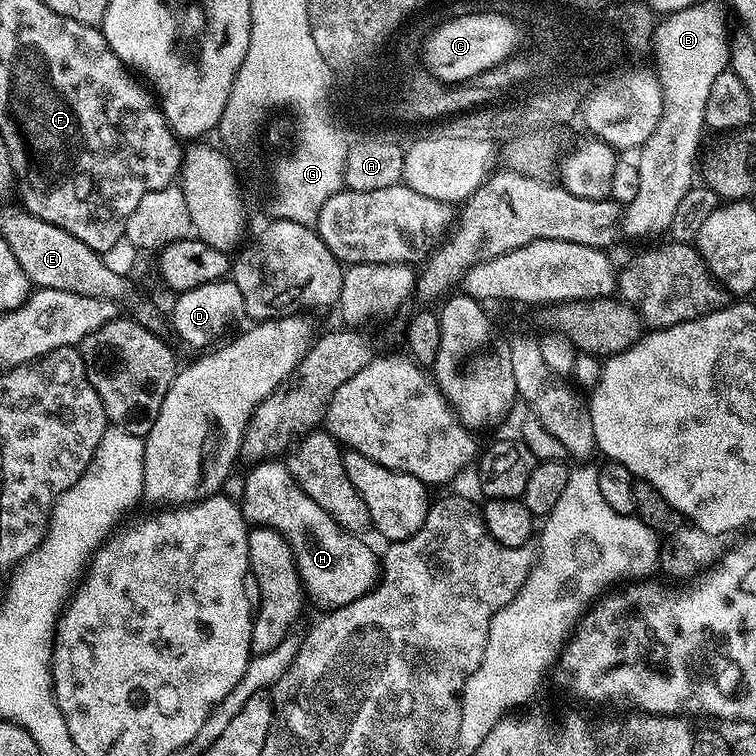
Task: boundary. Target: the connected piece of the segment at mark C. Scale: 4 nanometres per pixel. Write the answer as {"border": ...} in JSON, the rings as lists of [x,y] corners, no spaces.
{"border":[[[478,12],[454,17],[438,25],[423,41],[422,61],[433,76],[449,85],[463,85],[475,81],[482,70],[499,63],[517,51],[516,28],[507,16],[494,12]]]}

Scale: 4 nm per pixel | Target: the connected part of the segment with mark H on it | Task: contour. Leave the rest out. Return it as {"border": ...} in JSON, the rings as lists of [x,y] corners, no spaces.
{"border":[[[279,459],[266,460],[253,463],[249,468],[252,469],[247,469],[244,478],[246,490],[238,502],[240,513],[249,525],[272,528],[278,534],[282,534],[282,538],[286,538],[296,559],[296,569],[301,582],[304,583],[307,599],[311,603],[313,600],[320,610],[341,608],[362,598],[376,587],[382,575],[382,564],[378,559],[378,552],[375,552],[357,533],[347,532],[345,528],[338,526],[338,522],[334,522],[334,518],[330,518],[330,514],[326,514],[326,510],[322,510],[322,506],[318,506],[318,502],[314,502],[314,498],[310,498],[310,494],[306,494],[302,486],[298,486],[298,482],[290,474],[287,463]]]}

